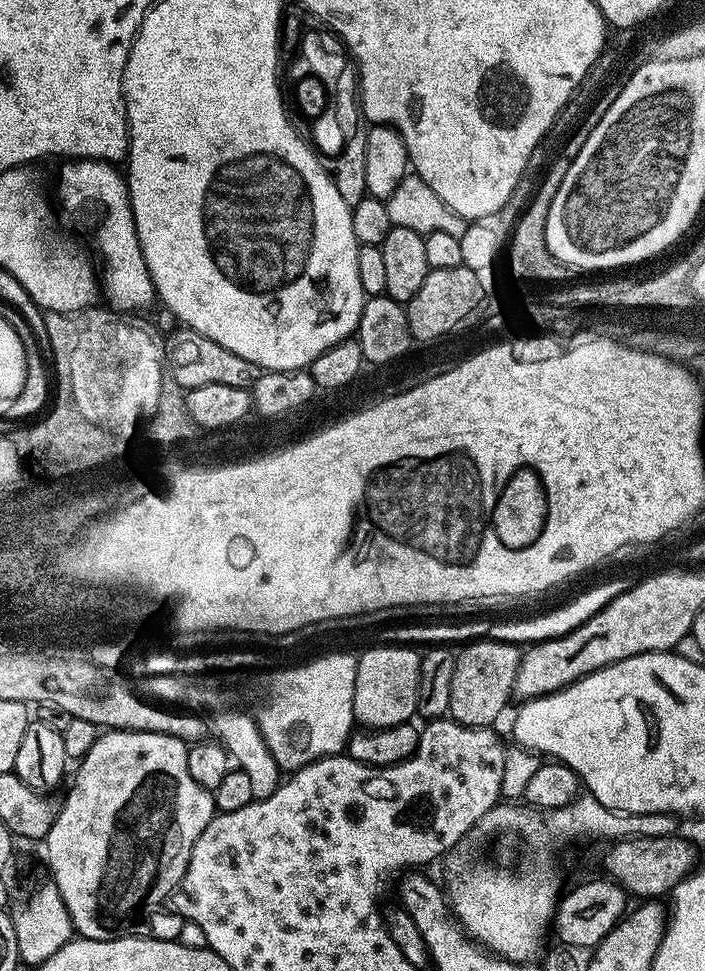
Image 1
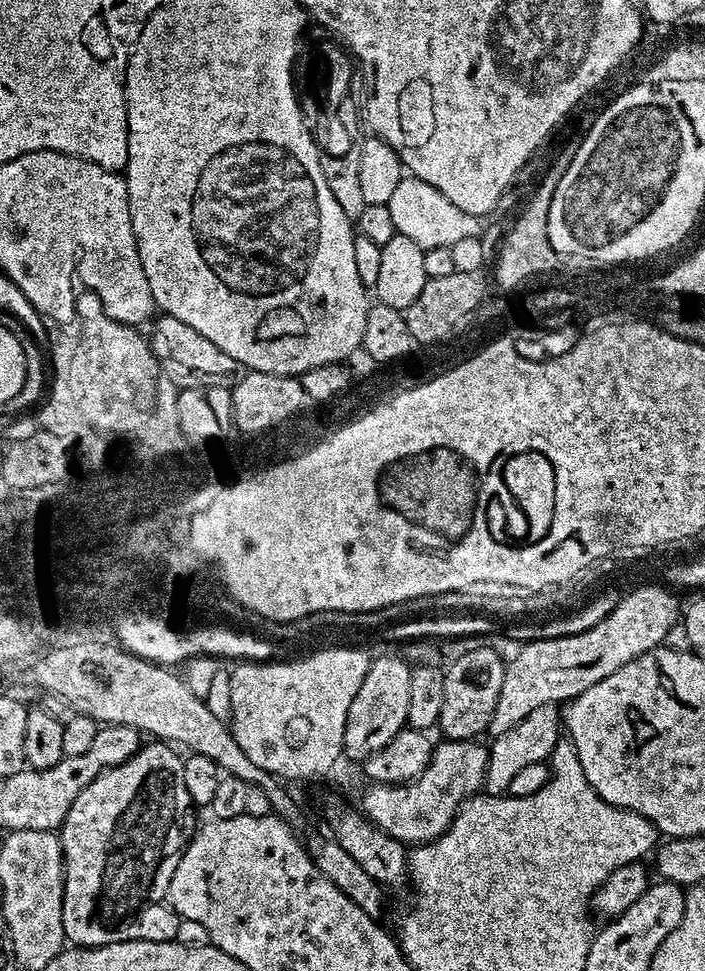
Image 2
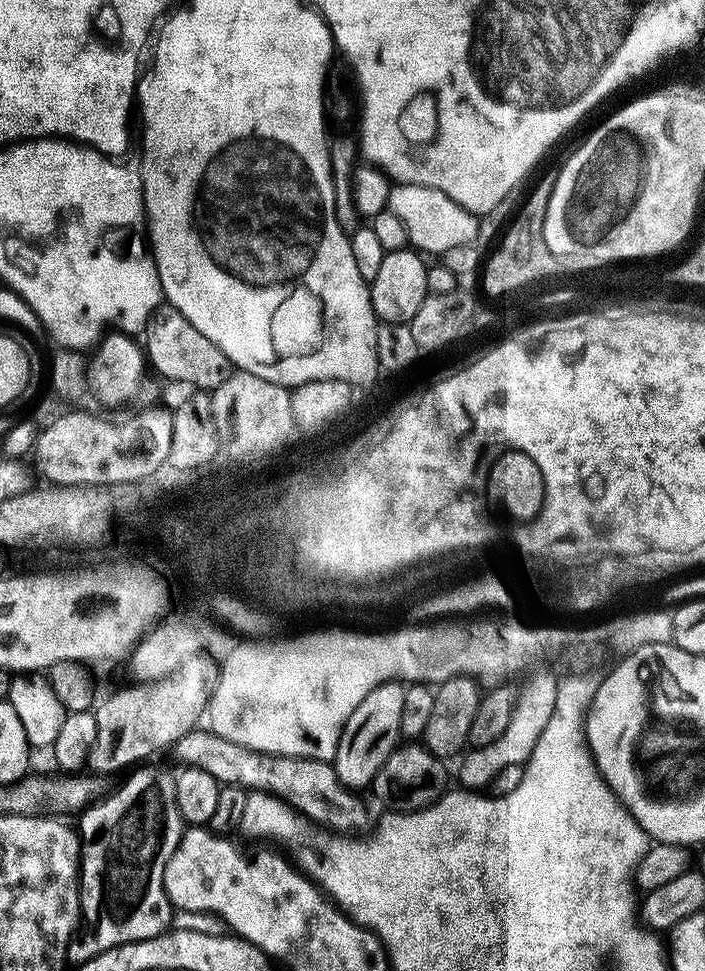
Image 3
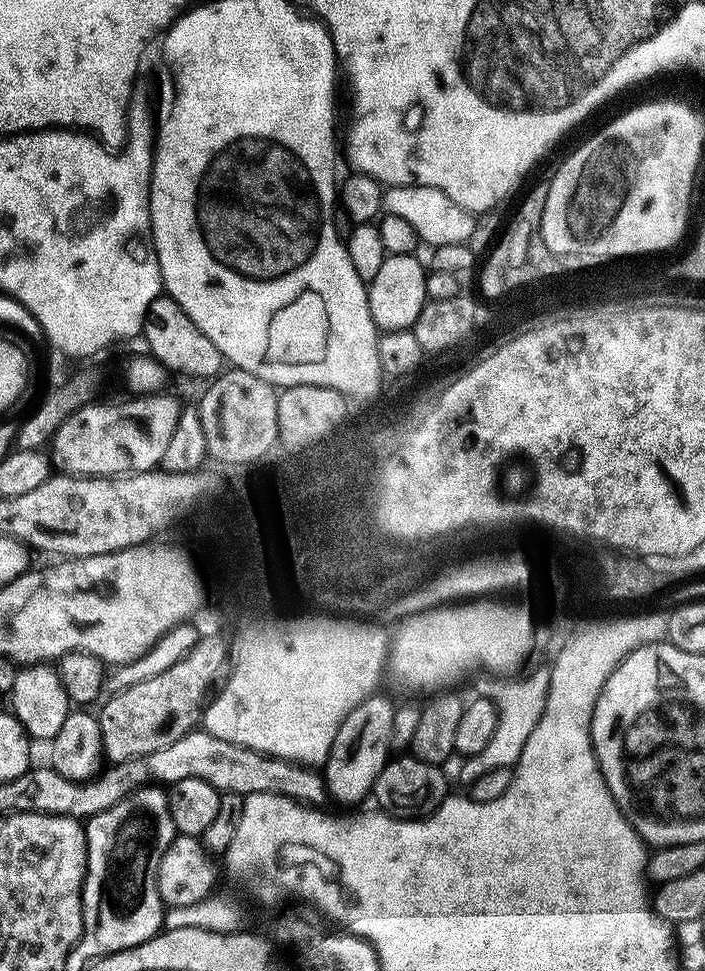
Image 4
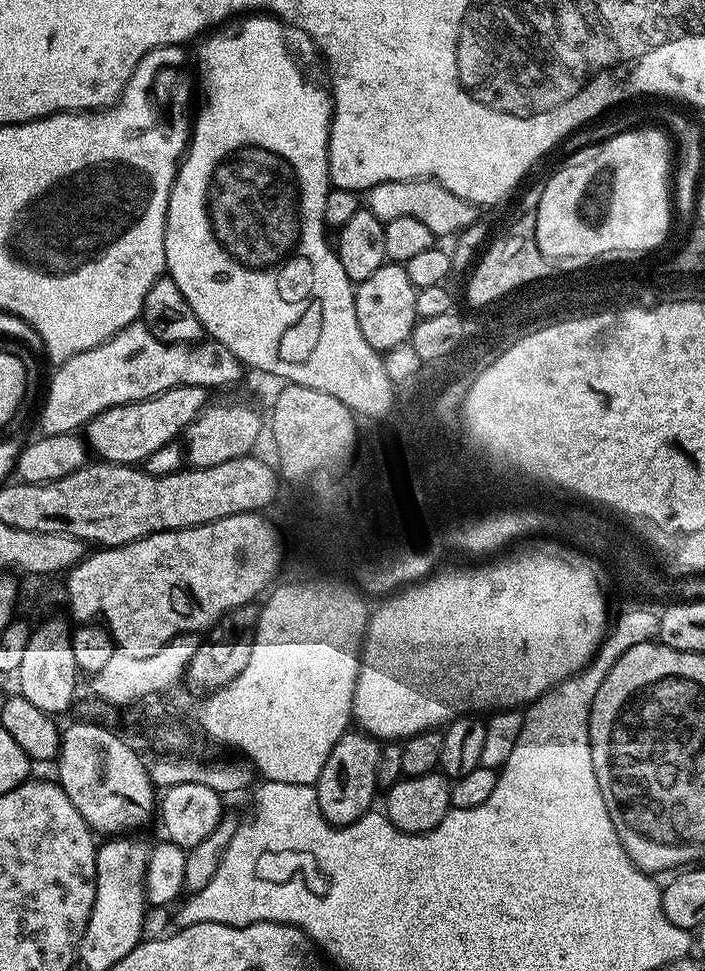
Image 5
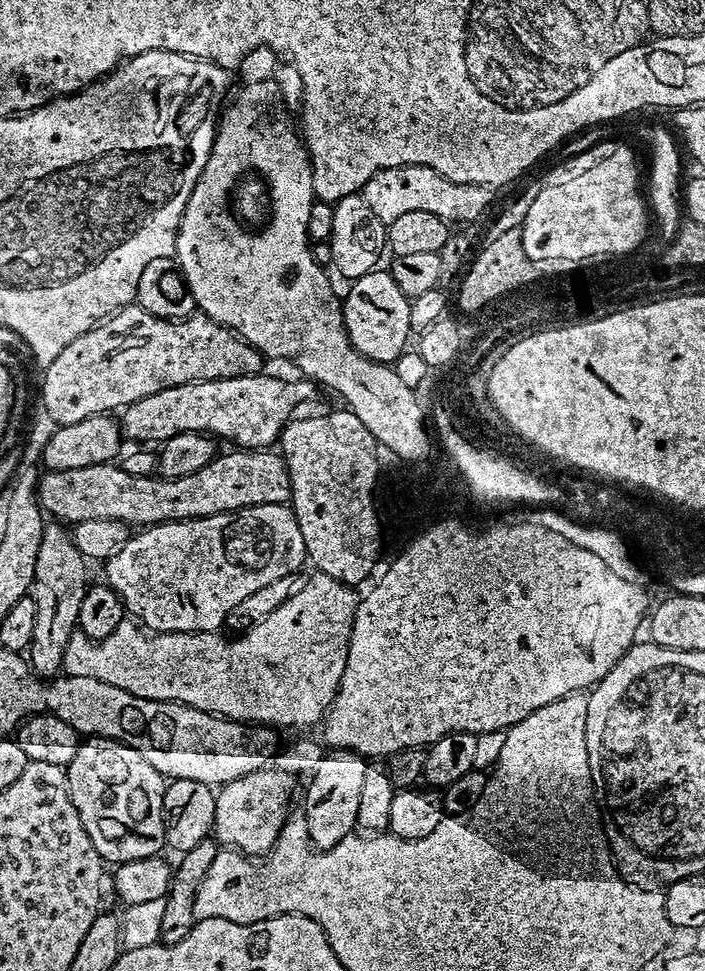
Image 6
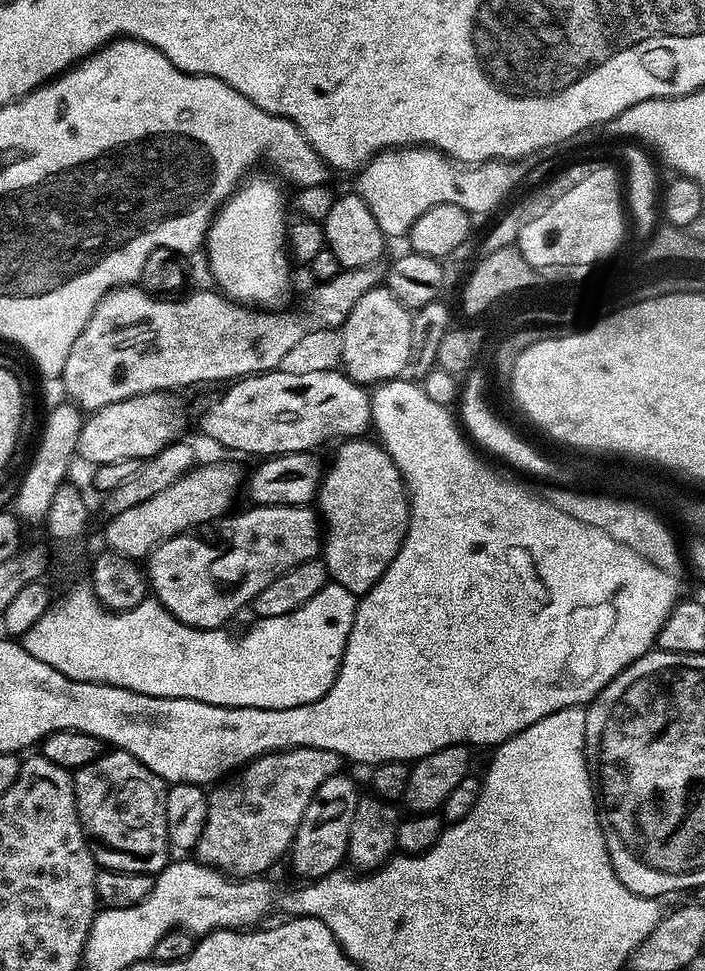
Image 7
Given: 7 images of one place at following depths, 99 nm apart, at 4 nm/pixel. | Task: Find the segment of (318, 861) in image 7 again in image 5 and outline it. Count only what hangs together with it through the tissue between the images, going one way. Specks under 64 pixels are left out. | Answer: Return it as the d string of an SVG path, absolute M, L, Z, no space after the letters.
M349 730L338 738L334 750L322 766L322 774L315 782L316 797L322 814L331 824L342 825L362 818L373 807L372 799L378 796L376 767L380 761L381 745L376 737L359 730Z

